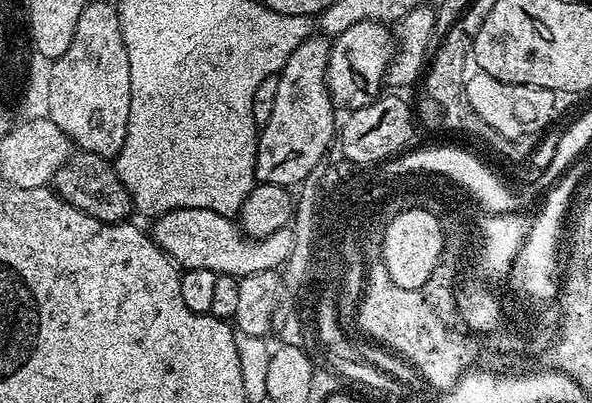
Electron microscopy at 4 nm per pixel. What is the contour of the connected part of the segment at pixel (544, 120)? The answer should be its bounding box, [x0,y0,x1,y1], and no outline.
[466,72,557,137]

